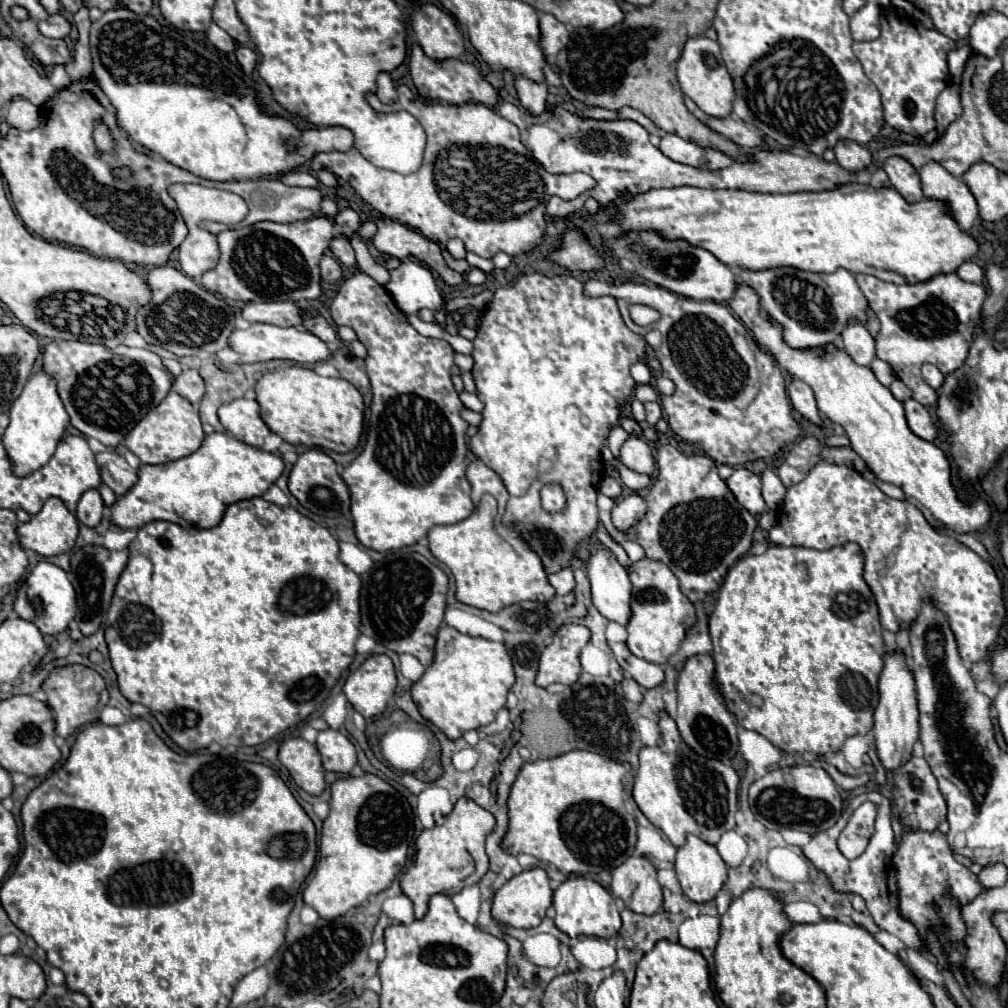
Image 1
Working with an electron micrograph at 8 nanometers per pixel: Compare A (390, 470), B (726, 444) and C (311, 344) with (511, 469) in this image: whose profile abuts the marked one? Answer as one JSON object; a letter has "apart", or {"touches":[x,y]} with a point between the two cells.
{"A":{"touches":[467,447]},"B":{"touches":[598,296]},"C":"apart"}

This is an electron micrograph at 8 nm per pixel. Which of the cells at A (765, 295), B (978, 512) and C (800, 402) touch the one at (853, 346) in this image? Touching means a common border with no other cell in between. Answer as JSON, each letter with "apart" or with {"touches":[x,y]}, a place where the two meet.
{"A":{"touches":[846,323]},"B":{"touches":[850,356]},"C":"apart"}

